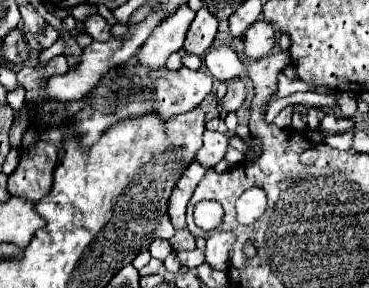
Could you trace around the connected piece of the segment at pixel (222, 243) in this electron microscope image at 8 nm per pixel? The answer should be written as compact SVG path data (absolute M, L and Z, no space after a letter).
M219 231L207 239L205 261L213 269L227 269L229 267L229 251L233 247L231 241L235 241L233 231Z

